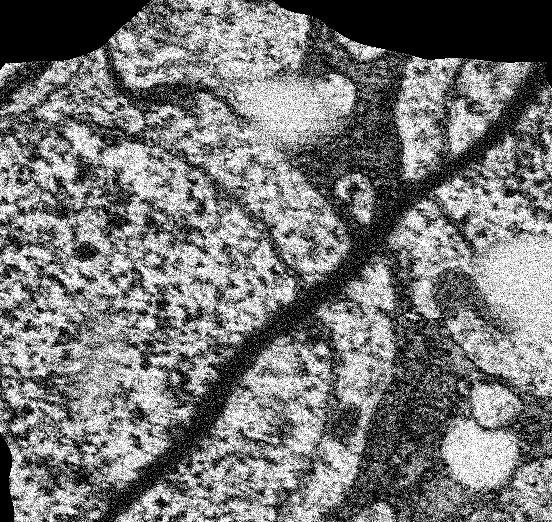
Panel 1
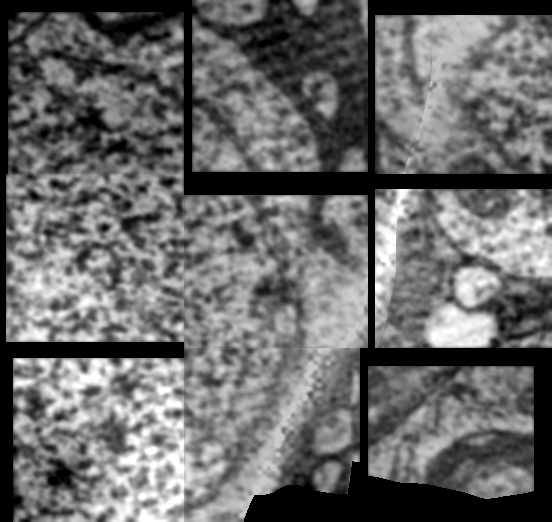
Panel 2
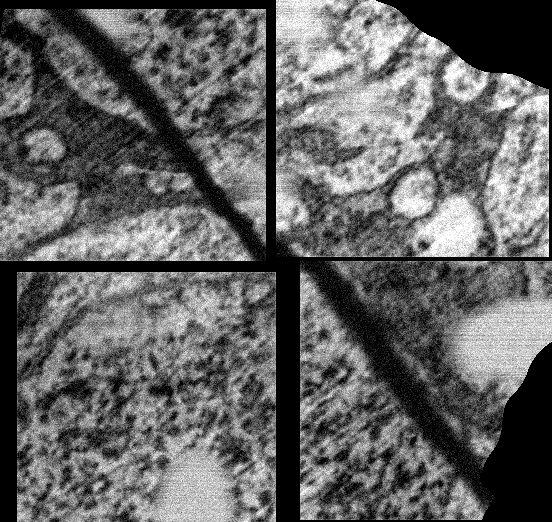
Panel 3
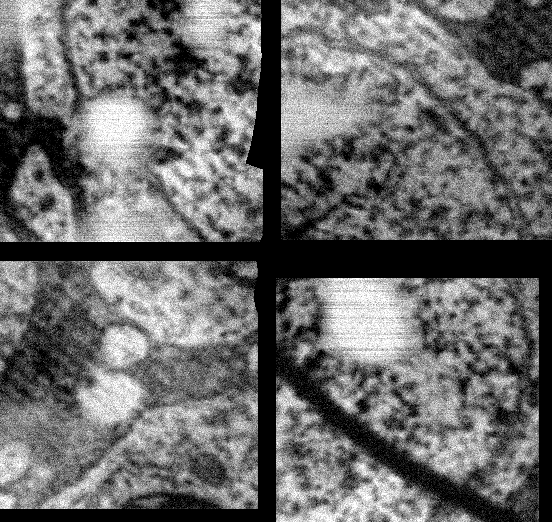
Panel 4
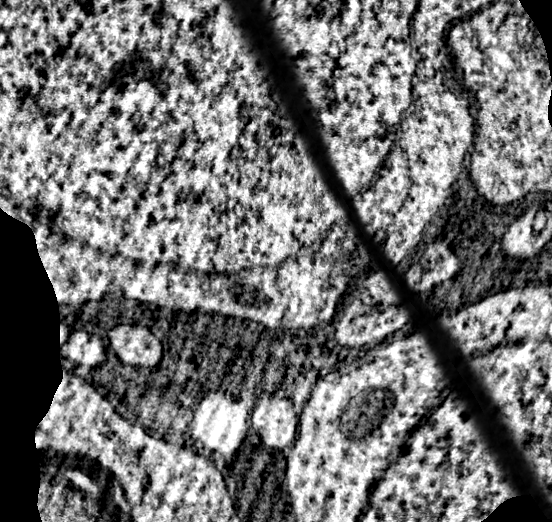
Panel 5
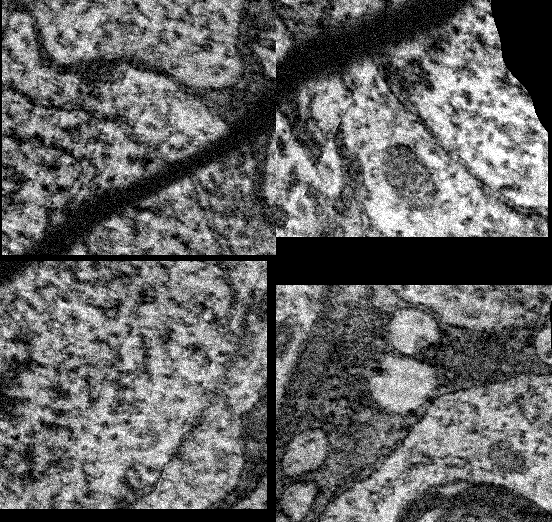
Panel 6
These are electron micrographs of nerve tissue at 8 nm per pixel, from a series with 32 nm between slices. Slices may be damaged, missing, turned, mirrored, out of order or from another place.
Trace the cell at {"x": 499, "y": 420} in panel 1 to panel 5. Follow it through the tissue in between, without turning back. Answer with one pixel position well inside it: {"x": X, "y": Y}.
{"x": 274, "y": 420}

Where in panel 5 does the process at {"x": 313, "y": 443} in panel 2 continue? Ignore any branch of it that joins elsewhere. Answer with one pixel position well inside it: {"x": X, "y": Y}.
{"x": 135, "y": 346}

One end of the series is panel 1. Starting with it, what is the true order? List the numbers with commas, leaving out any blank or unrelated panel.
1, 2, 3, 4, 6, 5

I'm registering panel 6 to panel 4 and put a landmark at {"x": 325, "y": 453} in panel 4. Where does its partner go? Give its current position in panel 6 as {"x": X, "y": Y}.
{"x": 3, "y": 446}

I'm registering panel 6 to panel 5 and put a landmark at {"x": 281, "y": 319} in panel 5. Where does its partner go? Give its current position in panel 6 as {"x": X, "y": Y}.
{"x": 310, "y": 302}

